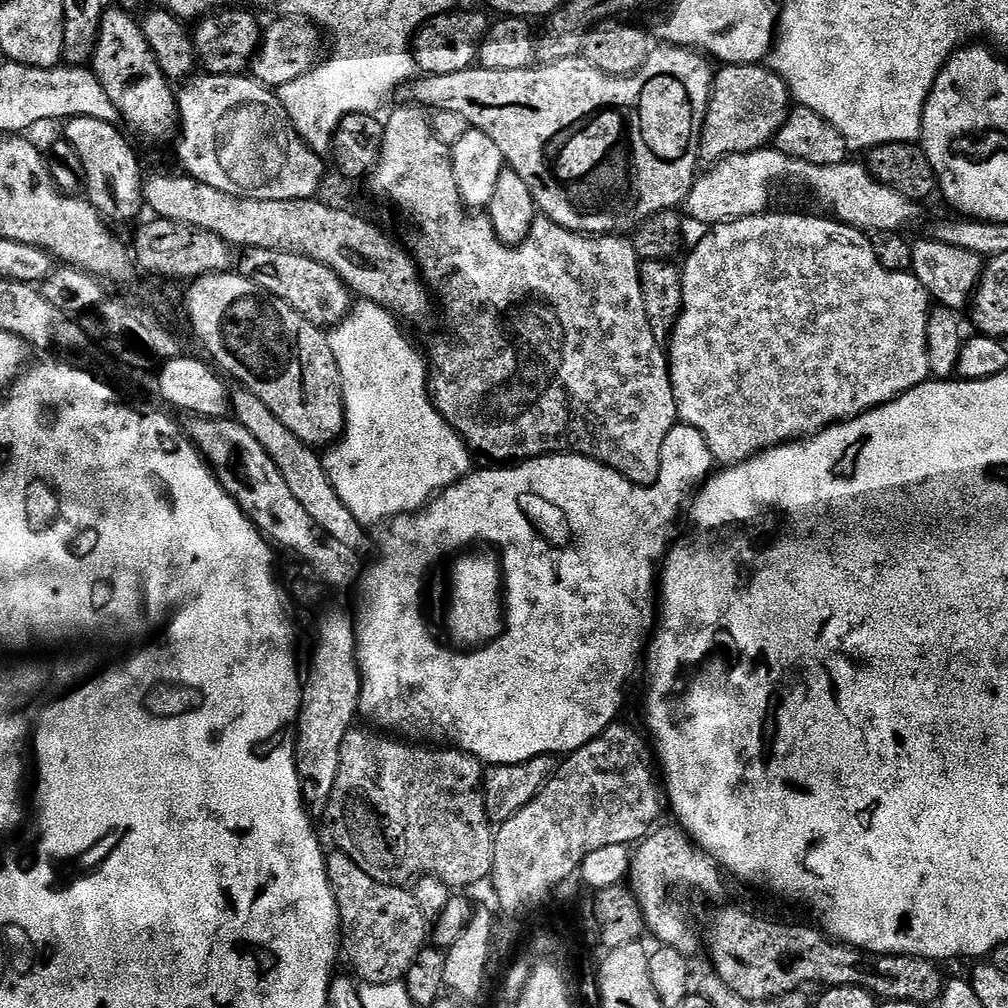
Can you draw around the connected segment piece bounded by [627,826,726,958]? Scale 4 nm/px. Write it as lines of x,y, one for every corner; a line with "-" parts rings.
660,826
655,829
647,838
639,841
638,847
635,849
632,866
628,871
627,883
632,889
632,893
636,895
636,900
640,903
640,909
644,911
644,923
647,931
656,935
656,944
678,950
684,956
695,957
696,951
701,951
702,936
696,933
696,928
692,925
692,920
688,917
688,912
684,909
684,892
701,892
704,896
720,896
724,892
725,873
714,858
710,858
710,854
702,848
696,847
692,843
687,832
679,826
671,826
672,828
664,828

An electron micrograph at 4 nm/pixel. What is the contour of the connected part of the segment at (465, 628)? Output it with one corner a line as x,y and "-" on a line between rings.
461,555
452,568
452,608
448,616
451,639
461,647
473,648
496,639
504,625
504,577
502,568
488,556

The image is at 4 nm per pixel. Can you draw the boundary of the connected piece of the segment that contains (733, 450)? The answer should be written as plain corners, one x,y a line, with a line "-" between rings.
772,210
767,214
715,225
709,231
712,233
697,242
688,261
682,264
684,309
676,320
676,328
666,348
668,372
672,376
677,417
683,423
694,426
694,430
706,438
706,446
710,446
712,459
717,465
741,464
767,448
790,444
794,440
807,440
832,424
853,420
863,412
881,408
932,376
928,353
928,316
934,301
922,282
918,282
911,272
886,270
874,254
871,239
861,229
841,224
835,218
820,216
791,216
788,212

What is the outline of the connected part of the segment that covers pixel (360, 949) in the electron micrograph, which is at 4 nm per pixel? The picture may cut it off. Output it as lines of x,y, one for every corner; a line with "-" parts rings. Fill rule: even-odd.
356,862
335,863
332,873
341,906
340,919
346,925
346,956
352,959
351,971
361,981
364,979
365,985
401,983
418,954
430,944
430,918
422,910
415,891
398,884
378,882

